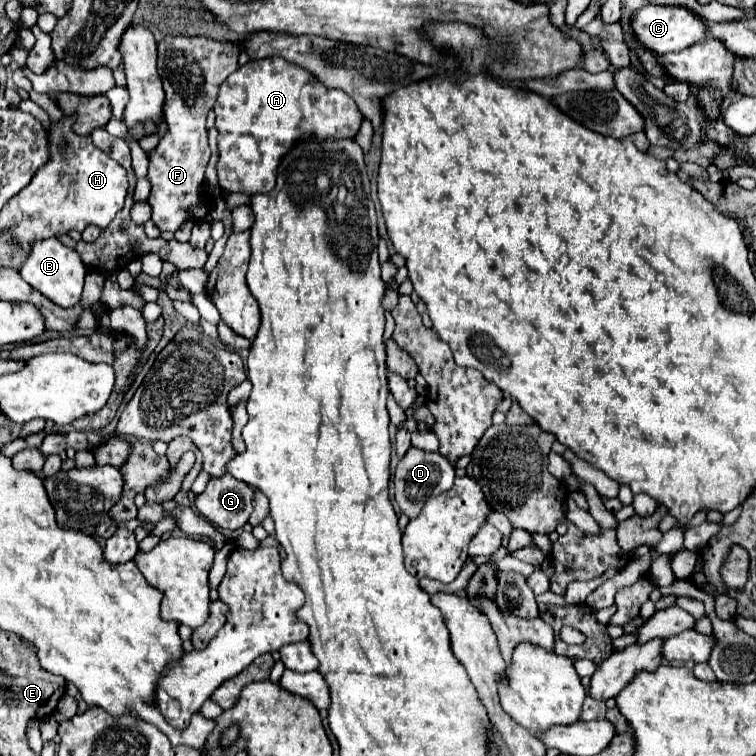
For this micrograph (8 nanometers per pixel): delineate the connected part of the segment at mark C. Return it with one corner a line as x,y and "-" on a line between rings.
644,5
630,17
630,31
634,39
652,51
654,55
664,55
670,51
682,51
684,47
690,47
690,43
698,43
700,39
708,39
706,23
692,15
688,9
680,7
652,7

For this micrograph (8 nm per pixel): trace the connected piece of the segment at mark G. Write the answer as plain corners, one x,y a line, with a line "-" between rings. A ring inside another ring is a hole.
232,475
212,477
204,493
196,495
194,505
218,529
236,531
248,523
252,513
252,487

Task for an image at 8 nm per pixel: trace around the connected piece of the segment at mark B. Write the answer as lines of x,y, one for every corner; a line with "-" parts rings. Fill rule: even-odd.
50,237
50,239
42,239
42,241
32,243
30,253
24,259
24,263
20,265
18,273
22,275
22,279
28,285
32,285
36,291
40,291
44,297
48,297
56,305
74,307
80,301
80,295
82,295
86,267
82,263
80,255
74,249
62,245
56,237

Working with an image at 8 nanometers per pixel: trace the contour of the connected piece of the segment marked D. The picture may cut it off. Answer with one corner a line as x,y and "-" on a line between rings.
410,447
406,451
406,455
400,459
396,473
394,473
396,503
404,515
414,519
422,511
422,507
430,495
440,495
440,493
448,491
452,487
452,483
454,483
454,465
444,455
440,455
438,451
430,453
430,451

